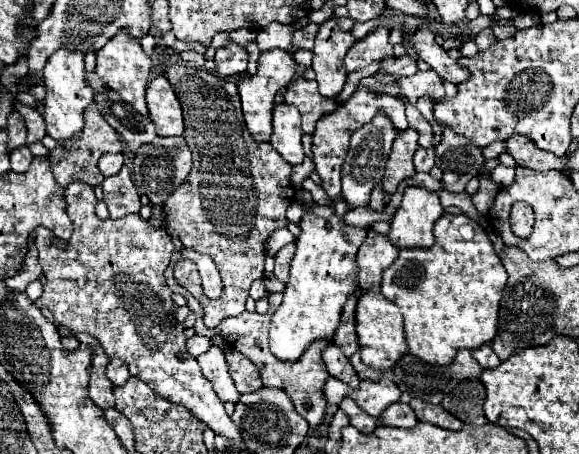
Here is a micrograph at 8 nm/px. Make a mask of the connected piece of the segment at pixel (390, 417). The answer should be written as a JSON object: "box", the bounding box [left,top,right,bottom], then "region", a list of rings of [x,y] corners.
{"box":[381,403,419,427],"region":[[[391,403],[383,415],[381,415],[383,425],[391,425],[391,427],[415,427],[419,423],[415,411],[407,405],[407,403]]]}

